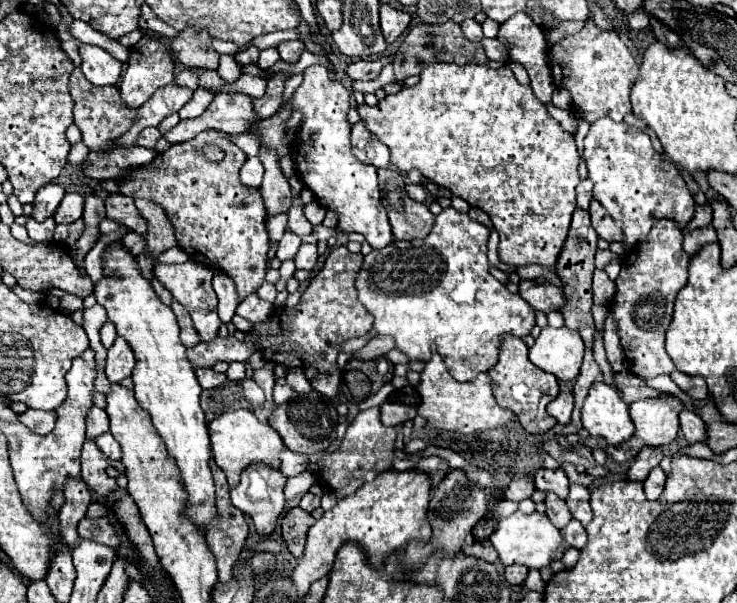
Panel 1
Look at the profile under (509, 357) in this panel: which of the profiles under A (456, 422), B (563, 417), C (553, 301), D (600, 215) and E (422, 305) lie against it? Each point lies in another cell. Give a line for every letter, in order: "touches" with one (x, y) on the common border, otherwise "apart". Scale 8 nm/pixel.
A: touches (495, 397)
B: touches (551, 414)
C: apart
D: apart
E: touches (499, 349)

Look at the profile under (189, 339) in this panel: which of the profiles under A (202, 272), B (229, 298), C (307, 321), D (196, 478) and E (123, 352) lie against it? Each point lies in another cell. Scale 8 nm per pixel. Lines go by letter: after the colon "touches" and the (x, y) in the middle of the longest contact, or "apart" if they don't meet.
A: touches (190, 317)
B: apart
C: touches (195, 345)
D: touches (178, 327)
E: apart

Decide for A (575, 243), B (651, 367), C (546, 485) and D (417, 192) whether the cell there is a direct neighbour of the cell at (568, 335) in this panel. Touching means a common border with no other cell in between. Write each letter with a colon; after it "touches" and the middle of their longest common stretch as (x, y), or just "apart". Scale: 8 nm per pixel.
A: touches (579, 334)
B: apart
C: apart
D: apart

